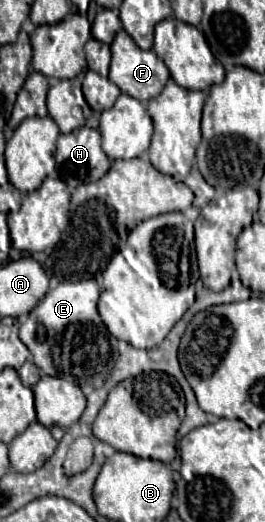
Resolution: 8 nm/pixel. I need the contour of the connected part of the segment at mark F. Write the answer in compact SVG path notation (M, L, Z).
M121 29L115 35L115 41L111 43L111 69L109 69L109 79L127 95L139 99L139 101L149 101L161 93L169 79L169 69L165 63L155 55L155 51L143 51L135 45L135 41Z

